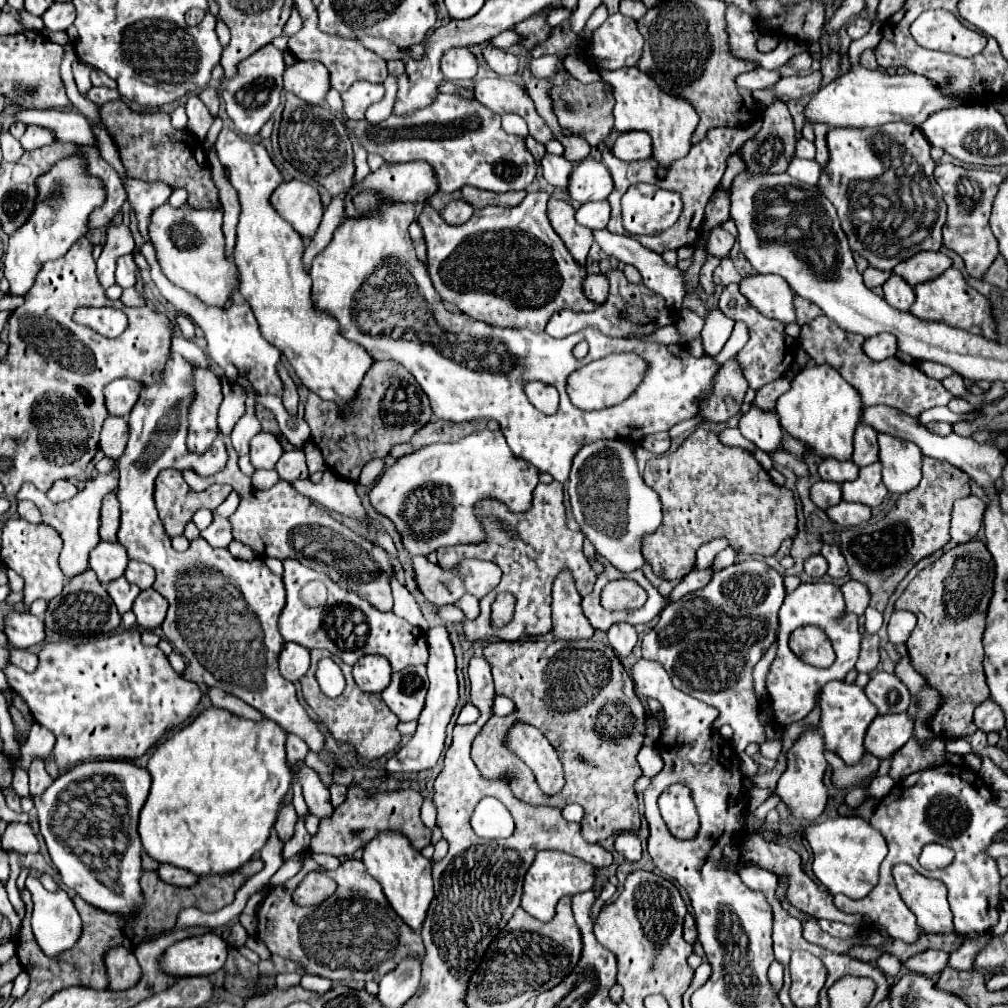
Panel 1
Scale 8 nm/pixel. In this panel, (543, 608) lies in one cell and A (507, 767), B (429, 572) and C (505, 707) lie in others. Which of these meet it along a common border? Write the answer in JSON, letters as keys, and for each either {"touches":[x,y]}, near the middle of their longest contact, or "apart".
{"A":{"touches":[509,641]},"B":{"touches":[476,558]},"C":"apart"}

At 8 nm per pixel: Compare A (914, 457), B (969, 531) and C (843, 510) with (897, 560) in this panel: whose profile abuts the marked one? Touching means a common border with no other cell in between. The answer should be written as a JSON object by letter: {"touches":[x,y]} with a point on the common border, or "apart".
{"A":{"touches":[919,481]},"B":{"touches":[951,511]},"C":{"touches":[852,525]}}

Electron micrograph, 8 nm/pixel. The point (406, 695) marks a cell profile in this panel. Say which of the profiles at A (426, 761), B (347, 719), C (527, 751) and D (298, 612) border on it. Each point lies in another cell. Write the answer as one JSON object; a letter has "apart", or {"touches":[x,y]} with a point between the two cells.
{"A":{"touches":[426,692]},"B":{"touches":[389,707]},"C":"apart","D":{"touches":[410,666]}}

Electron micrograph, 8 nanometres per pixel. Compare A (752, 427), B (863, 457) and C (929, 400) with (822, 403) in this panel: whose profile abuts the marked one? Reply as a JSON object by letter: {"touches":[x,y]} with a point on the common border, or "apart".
{"A":{"touches":[778,420]},"B":{"touches":[852,440]},"C":{"touches":[841,378]}}

